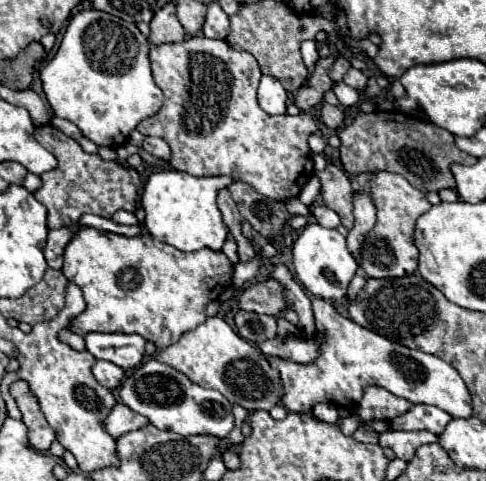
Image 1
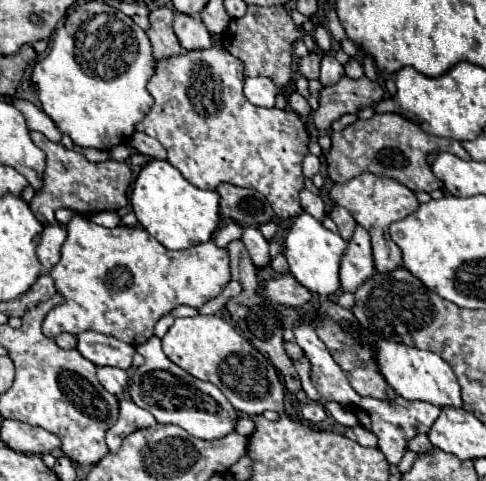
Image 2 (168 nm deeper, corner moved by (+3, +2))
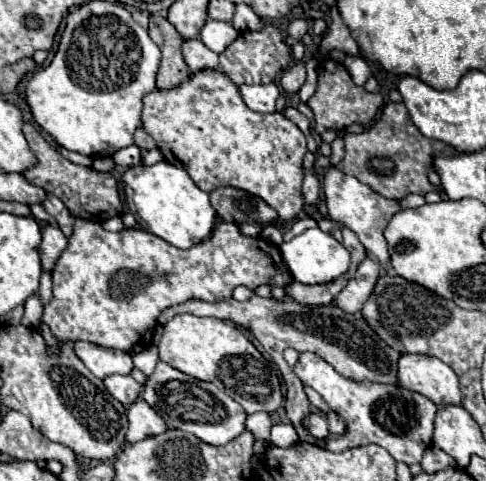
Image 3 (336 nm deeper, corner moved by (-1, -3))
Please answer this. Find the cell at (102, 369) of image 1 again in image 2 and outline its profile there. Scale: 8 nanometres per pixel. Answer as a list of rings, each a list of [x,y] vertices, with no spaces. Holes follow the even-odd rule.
[[[98,366],[96,378],[112,394],[120,394],[128,384],[128,374],[124,370],[112,368],[112,366]]]

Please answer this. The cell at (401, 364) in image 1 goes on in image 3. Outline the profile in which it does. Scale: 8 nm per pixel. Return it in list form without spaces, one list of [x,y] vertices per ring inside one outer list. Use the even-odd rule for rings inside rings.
[[[402,355],[398,363],[398,383],[418,391],[440,405],[460,405],[460,383],[456,373],[430,355]]]

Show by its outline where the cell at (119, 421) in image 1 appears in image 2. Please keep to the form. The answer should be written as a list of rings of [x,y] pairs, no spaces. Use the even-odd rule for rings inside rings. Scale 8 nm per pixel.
[[[124,400],[124,402],[120,402],[118,422],[112,428],[108,428],[108,432],[106,432],[106,444],[112,452],[116,452],[120,448],[120,440],[124,436],[128,436],[130,432],[134,432],[138,428],[148,428],[154,424],[156,424],[156,420],[148,410],[136,406],[132,400]]]

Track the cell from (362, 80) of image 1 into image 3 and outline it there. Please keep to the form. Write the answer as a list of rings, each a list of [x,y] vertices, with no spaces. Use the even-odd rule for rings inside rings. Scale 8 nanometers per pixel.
[[[346,55],[344,59],[344,65],[352,77],[352,81],[356,85],[364,85],[366,79],[370,77],[370,67],[366,65],[366,61],[362,57],[354,57],[354,55]]]

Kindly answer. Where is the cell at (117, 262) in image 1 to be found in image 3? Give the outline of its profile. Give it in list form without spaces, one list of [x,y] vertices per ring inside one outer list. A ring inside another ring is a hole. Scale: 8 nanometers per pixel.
[[[76,219],[74,233],[68,239],[68,247],[60,255],[52,271],[52,301],[44,305],[42,321],[50,327],[54,339],[58,341],[58,347],[50,347],[48,355],[58,357],[60,345],[66,341],[88,341],[100,347],[120,349],[134,355],[152,345],[152,337],[148,335],[156,327],[156,317],[166,307],[190,299],[202,299],[202,301],[228,299],[232,297],[232,291],[238,285],[244,285],[248,289],[256,289],[260,285],[268,285],[272,289],[274,287],[286,289],[290,283],[292,277],[290,273],[286,273],[286,265],[282,261],[282,255],[278,253],[278,247],[272,245],[270,241],[266,241],[264,245],[264,239],[260,237],[244,235],[236,223],[220,221],[206,241],[194,245],[192,249],[178,249],[144,229],[122,229],[118,233],[110,233],[102,229],[98,223]],[[220,249],[222,249],[222,269],[214,263],[218,257],[216,253]]]

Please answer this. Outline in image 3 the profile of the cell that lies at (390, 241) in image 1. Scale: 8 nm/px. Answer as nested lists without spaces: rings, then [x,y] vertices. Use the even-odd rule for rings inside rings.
[[[330,167],[324,175],[324,197],[326,197],[326,207],[330,213],[330,219],[352,229],[358,235],[358,239],[362,241],[362,245],[366,247],[368,255],[370,257],[376,255],[378,263],[386,265],[390,261],[390,253],[388,253],[388,245],[386,245],[386,239],[382,237],[382,233],[384,233],[384,227],[388,225],[390,217],[394,213],[402,211],[398,201],[386,199],[386,197],[374,193],[370,187],[366,187],[358,179],[338,171],[336,167]]]

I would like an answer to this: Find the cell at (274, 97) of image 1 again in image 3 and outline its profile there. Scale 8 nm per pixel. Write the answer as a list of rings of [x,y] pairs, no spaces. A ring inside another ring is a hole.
[[[268,83],[268,85],[240,85],[238,87],[242,99],[246,101],[246,105],[252,111],[258,113],[274,113],[274,105],[276,99],[280,95],[280,89],[276,83]]]

